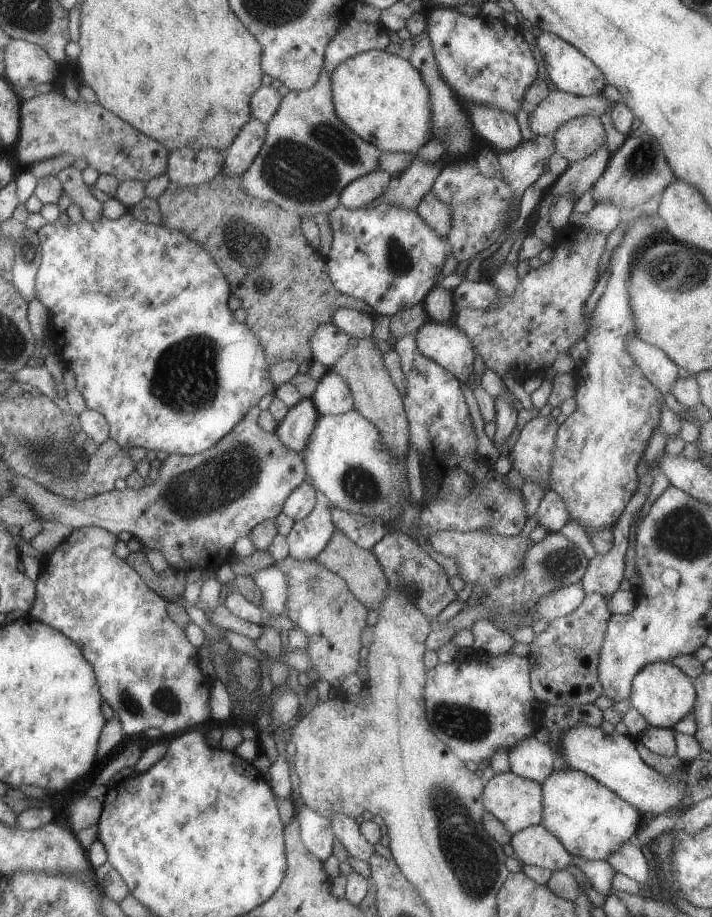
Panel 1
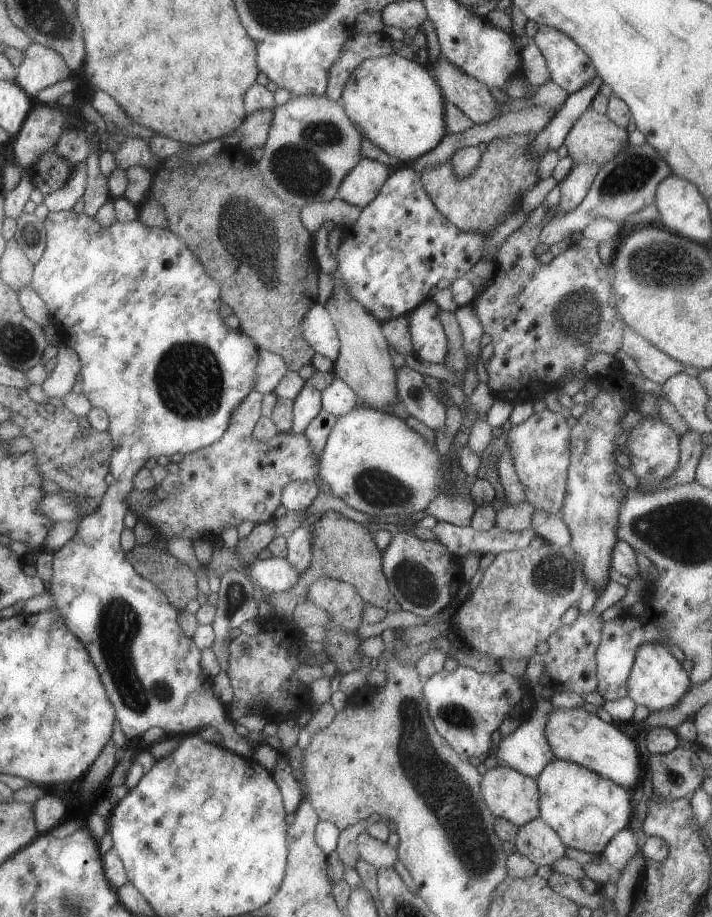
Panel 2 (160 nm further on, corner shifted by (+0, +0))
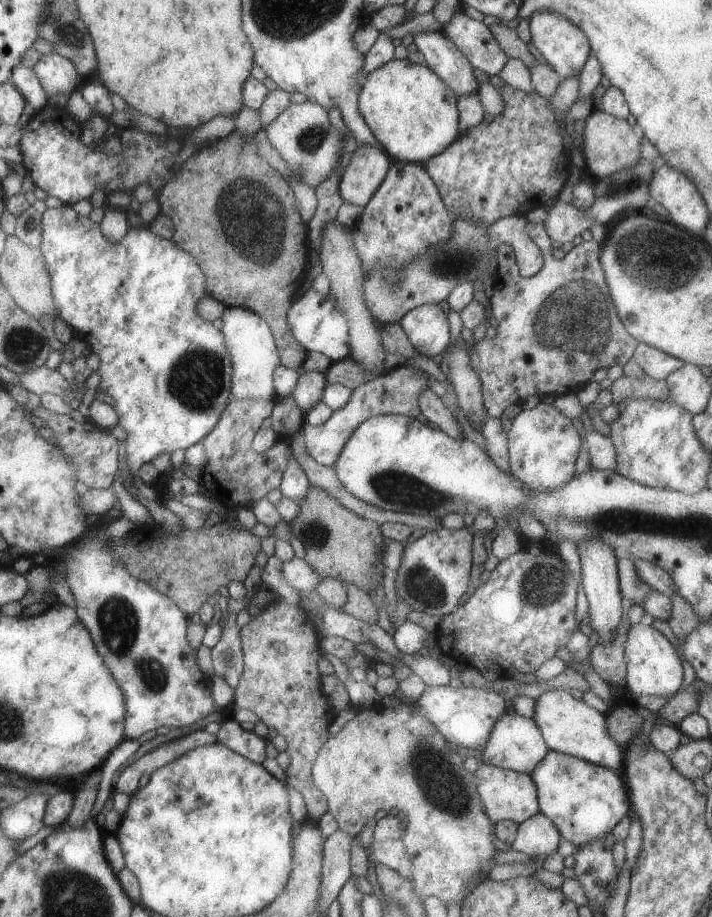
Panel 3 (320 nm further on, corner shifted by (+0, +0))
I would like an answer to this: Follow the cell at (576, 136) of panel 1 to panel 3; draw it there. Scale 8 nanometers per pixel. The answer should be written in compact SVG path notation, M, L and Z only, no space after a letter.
M591 110L588 117L579 123L577 128L582 134L584 171L593 178L605 178L617 171L632 167L641 159L639 144L643 134L636 127L630 126L626 119L615 118L601 110Z

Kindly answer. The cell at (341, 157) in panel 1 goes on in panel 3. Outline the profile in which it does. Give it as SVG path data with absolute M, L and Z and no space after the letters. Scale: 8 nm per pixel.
M315 102L291 103L282 110L269 124L263 128L270 145L285 161L290 173L304 185L314 188L321 182L336 165L340 148L339 133L331 126L328 111Z

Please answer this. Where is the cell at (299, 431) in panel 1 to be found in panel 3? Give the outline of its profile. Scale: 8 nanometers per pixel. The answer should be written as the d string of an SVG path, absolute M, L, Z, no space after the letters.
M302 370L291 396L302 412L306 413L321 401L326 385L324 373Z

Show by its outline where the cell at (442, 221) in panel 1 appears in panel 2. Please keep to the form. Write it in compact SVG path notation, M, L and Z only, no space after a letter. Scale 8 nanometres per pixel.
M512 134L492 138L480 154L476 167L464 177L458 177L450 160L425 167L420 181L425 192L447 221L462 231L485 233L498 221L513 214L521 206L522 195L539 181L538 158L530 155L530 142L535 134Z

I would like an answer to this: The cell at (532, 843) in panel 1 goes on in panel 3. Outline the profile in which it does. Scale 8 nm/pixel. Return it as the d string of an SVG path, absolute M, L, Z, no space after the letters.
M537 812L518 824L515 840L508 847L511 848L509 850L528 854L531 858L545 858L555 852L560 840L556 826L547 816Z

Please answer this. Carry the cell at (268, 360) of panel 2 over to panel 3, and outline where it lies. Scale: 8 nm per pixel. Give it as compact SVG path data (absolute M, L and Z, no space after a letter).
M225 307L220 316L224 345L229 355L232 371L230 376L231 400L261 399L275 401L272 374L278 365L278 352L267 323L252 310L243 307Z

